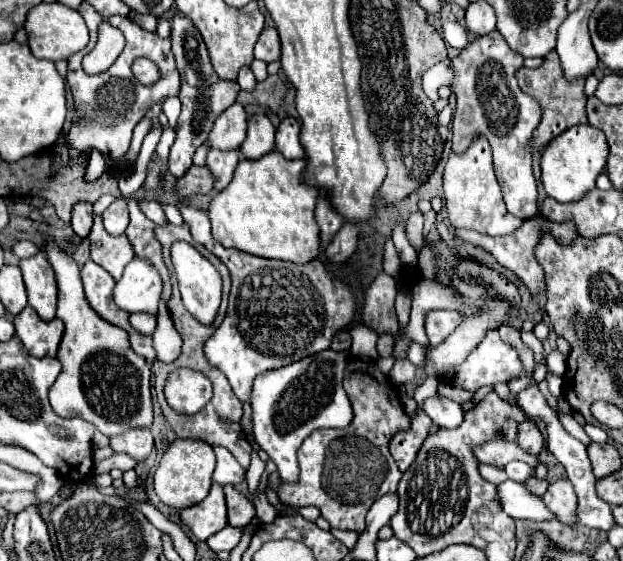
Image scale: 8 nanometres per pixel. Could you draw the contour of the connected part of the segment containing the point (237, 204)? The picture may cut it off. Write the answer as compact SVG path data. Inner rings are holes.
M265 113L253 115L249 119L247 139L241 145L241 153L245 155L245 159L239 161L233 181L213 197L209 207L213 237L223 247L241 249L259 257L309 263L321 251L319 225L313 215L319 191L317 187L301 185L301 175L307 167L305 159L289 161L273 149L275 127Z

